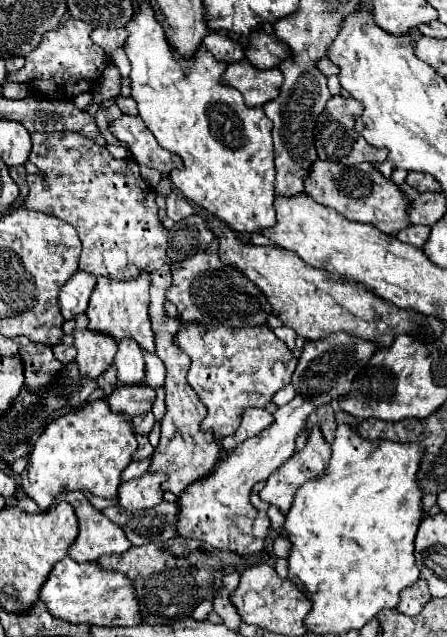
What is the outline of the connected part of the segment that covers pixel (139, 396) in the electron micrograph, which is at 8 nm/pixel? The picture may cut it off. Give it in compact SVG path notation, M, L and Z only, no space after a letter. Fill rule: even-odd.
M142 385L142 387L120 387L114 391L106 401L114 413L126 413L128 417L148 413L152 409L152 401L156 391Z

